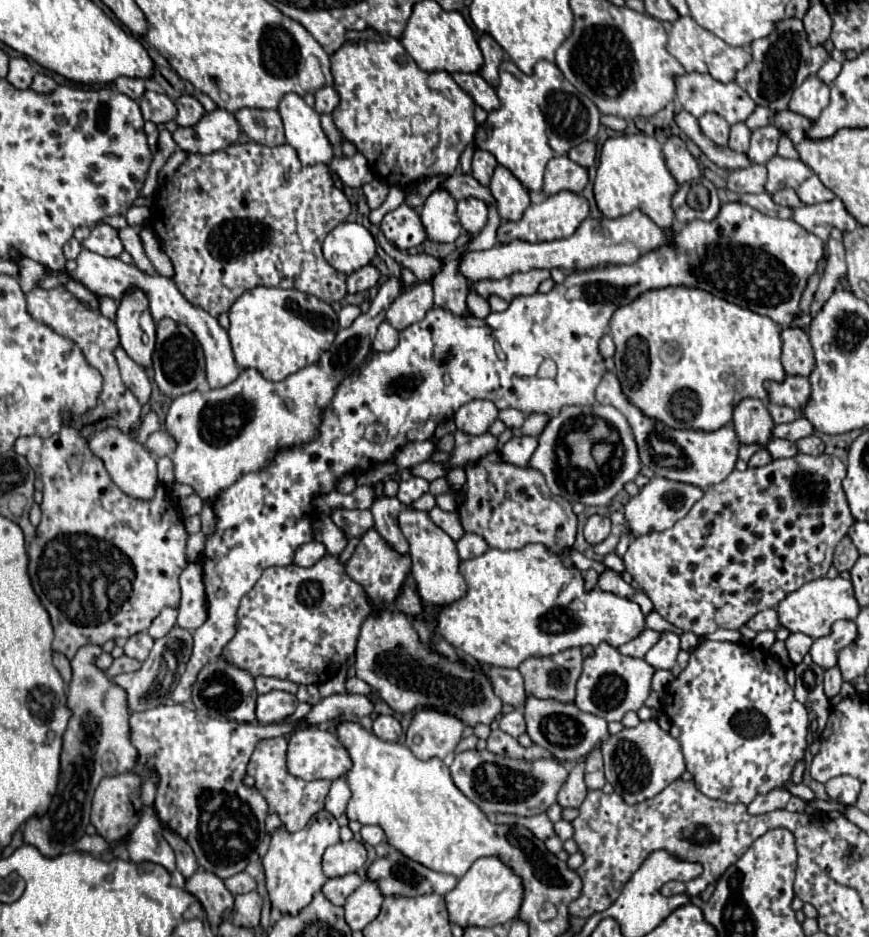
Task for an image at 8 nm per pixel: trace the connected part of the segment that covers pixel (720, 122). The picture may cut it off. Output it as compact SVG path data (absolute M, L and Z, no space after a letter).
M705 113L703 117L699 117L699 127L703 131L705 137L709 137L713 143L725 147L727 145L727 139L729 139L729 123L719 117L717 113Z

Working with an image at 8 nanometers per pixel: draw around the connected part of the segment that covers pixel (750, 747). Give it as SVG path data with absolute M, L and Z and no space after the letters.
M703 639L699 643L699 647L695 651L691 651L689 665L669 685L669 691L663 697L663 711L669 717L669 721L679 725L679 729L681 729L679 743L683 747L683 755L685 755L685 761L687 761L687 771L693 775L693 781L695 781L697 789L703 795L711 797L711 799L721 799L721 801L727 801L727 803L745 803L745 805L749 805L757 795L769 793L771 789L783 787L787 781L791 781L791 773L793 773L795 765L805 757L807 733L809 733L807 709L805 709L805 705L799 705L799 701L793 697L793 689L789 687L789 683L785 679L785 667L769 651L763 651L763 649L759 649L755 645L749 645L749 643L727 643L727 641Z

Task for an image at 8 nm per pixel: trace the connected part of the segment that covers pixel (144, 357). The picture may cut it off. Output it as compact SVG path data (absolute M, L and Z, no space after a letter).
M131 291L121 299L115 325L125 353L137 365L145 369L151 367L155 351L155 323L147 307L147 297L141 291Z

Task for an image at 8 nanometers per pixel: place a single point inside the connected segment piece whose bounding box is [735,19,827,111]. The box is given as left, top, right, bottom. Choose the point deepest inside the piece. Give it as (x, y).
(780, 63)

